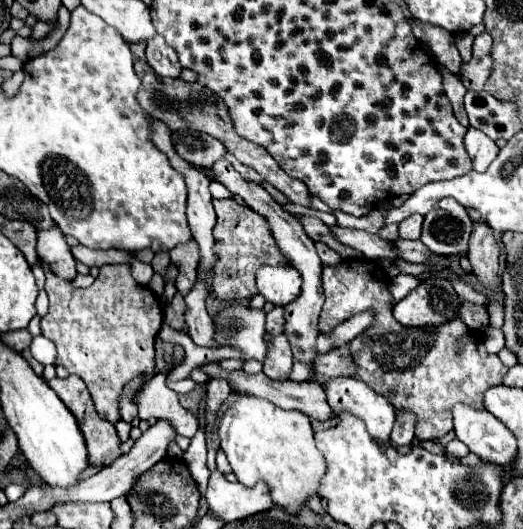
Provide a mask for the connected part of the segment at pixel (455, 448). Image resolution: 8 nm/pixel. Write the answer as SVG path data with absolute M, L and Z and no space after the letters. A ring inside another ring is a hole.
M457 438L451 440L445 446L446 454L452 454L455 457L464 457L470 453L468 447Z

